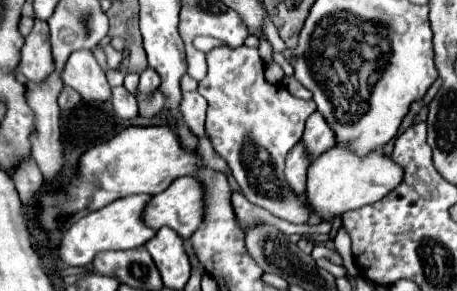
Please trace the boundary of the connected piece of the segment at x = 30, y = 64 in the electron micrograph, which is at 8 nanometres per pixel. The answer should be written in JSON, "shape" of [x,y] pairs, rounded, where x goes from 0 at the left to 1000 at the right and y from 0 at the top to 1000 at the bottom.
{"shape":[[[81,69],[68,117],[55,131],[46,165],[46,213],[37,241],[72,282],[90,282],[116,247],[116,192],[107,158],[107,89],[103,76]]]}

